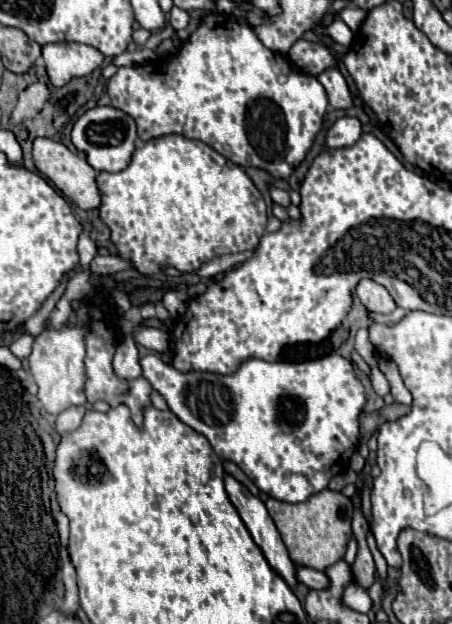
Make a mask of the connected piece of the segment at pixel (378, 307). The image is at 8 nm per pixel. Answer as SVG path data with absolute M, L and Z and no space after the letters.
M360 279L360 283L356 285L356 295L360 297L360 301L364 303L364 307L368 311L376 311L376 313L392 313L396 309L392 295L388 293L388 289L372 279Z

